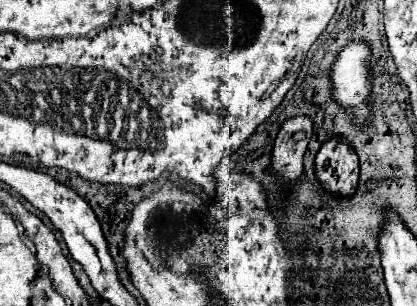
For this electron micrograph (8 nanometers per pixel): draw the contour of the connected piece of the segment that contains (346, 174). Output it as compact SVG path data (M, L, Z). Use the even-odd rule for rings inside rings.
M329 138L317 152L315 174L327 192L351 196L357 188L359 158L343 138Z

